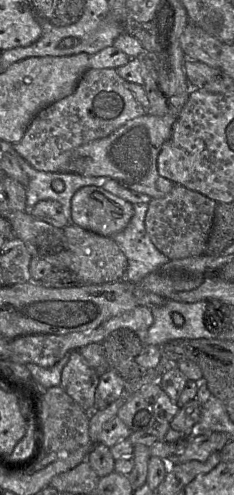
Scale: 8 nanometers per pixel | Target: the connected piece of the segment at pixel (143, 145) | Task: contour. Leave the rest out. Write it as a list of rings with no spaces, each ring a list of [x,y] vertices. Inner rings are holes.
[[[169,105],[169,112],[164,116],[145,113],[127,121],[107,137],[76,148],[71,155],[70,172],[82,176],[108,177],[134,192],[154,199],[166,196],[174,183],[159,175],[157,158],[162,145],[170,138],[175,119],[176,115]]]

